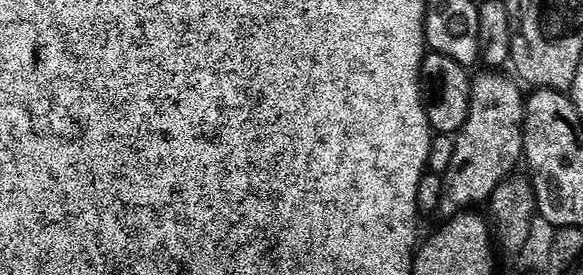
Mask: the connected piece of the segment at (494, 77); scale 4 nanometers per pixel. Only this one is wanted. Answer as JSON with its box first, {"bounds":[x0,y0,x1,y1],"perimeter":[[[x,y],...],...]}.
{"bounds":[440,74,526,216],"perimeter":[[[476,74],[472,83],[472,107],[466,124],[460,129],[455,139],[456,151],[452,154],[452,167],[448,170],[448,183],[444,186],[444,199],[440,210],[444,216],[455,216],[469,208],[476,208],[479,202],[487,203],[493,192],[505,178],[513,173],[516,165],[521,165],[524,153],[524,112],[526,94],[523,94],[521,83],[515,77],[507,78],[504,74]]]}

